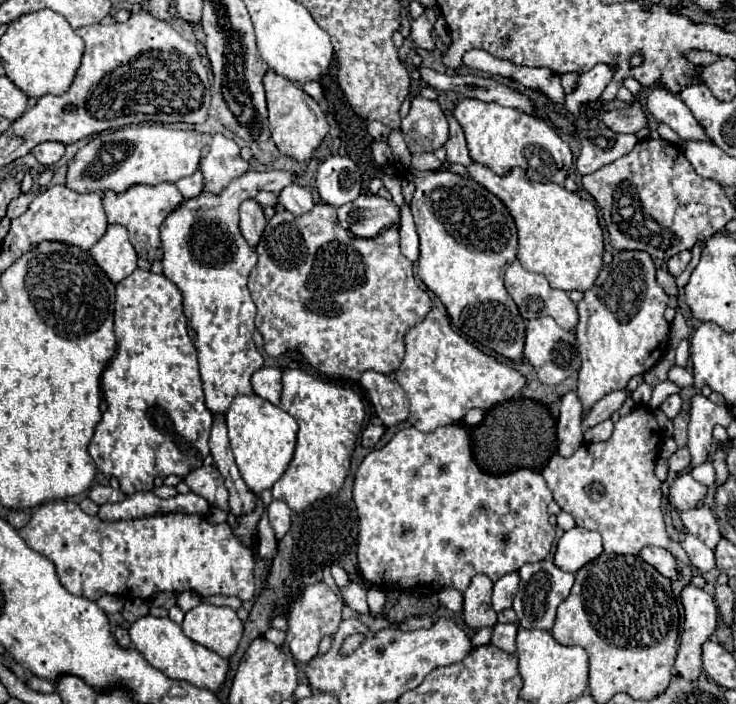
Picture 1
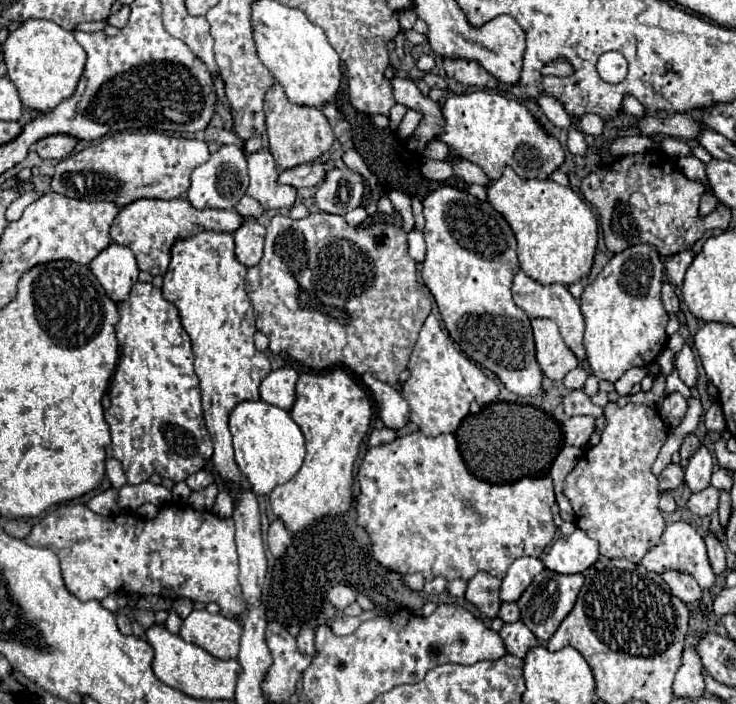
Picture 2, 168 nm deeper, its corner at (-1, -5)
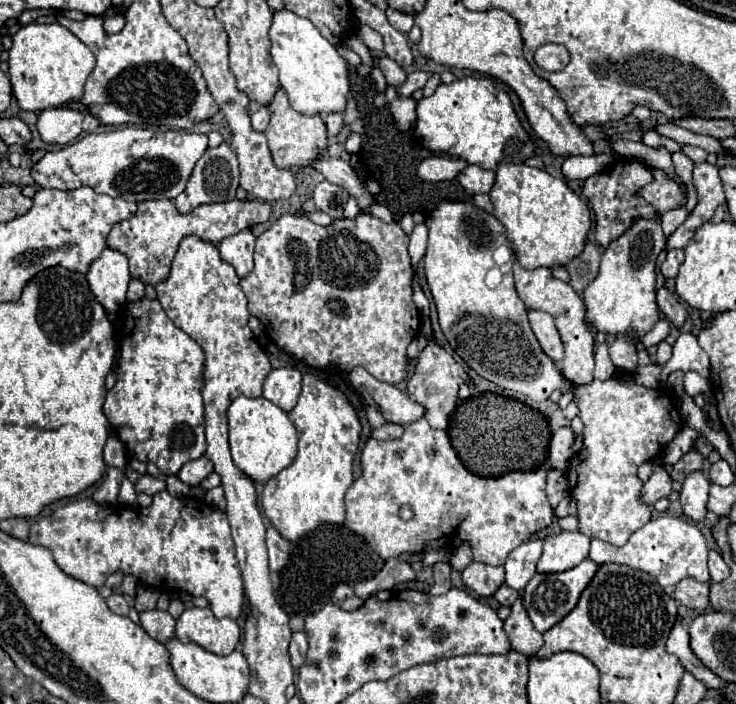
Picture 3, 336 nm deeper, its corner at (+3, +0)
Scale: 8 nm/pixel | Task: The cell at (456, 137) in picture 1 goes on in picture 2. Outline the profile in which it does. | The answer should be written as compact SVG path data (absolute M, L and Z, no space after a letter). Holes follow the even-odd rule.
M453 158L453 160L451 160L451 166L453 166L455 176L463 178L467 184L487 186L487 184L491 182L491 180L485 176L485 172L483 172L477 164L473 164L473 162L465 160L465 158Z

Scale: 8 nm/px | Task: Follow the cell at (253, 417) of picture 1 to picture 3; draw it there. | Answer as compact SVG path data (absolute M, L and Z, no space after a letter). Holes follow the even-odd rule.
M237 397L227 409L229 417L229 445L233 463L251 479L265 483L279 471L289 467L297 455L297 431L287 413L265 397L249 399Z

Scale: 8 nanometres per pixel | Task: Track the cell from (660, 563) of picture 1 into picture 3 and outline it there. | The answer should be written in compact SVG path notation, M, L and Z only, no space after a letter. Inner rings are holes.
M683 579L675 585L673 599L689 609L709 609L709 587L711 583L699 583L695 579Z

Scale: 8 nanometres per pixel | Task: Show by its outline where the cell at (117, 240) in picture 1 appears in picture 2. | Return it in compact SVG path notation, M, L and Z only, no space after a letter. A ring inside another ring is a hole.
M111 242L99 256L91 262L91 272L97 276L99 284L111 296L111 300L127 300L127 292L137 282L137 262L127 246Z

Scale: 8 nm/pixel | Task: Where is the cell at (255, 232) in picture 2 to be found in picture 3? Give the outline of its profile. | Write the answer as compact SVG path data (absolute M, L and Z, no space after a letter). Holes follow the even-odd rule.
M251 229L239 231L237 235L225 237L219 243L219 255L225 263L229 263L239 277L245 277L253 269L253 249L255 249L255 237Z

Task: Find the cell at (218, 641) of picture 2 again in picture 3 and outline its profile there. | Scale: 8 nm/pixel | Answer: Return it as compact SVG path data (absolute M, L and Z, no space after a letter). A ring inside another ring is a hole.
M191 607L177 619L175 637L181 643L197 643L199 647L215 653L229 655L239 643L241 629L233 619L215 619L211 609Z

